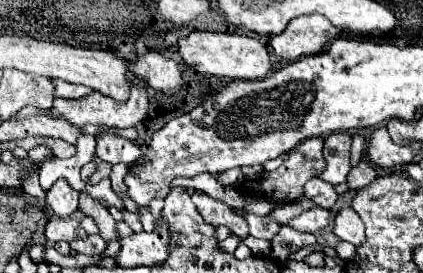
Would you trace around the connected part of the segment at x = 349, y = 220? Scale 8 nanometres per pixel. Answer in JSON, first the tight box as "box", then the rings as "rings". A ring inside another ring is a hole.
{"box":[333,208,365,246],"rings":[[[341,208],[337,212],[333,234],[345,242],[351,242],[353,246],[359,246],[365,242],[365,226],[353,208]]]}

